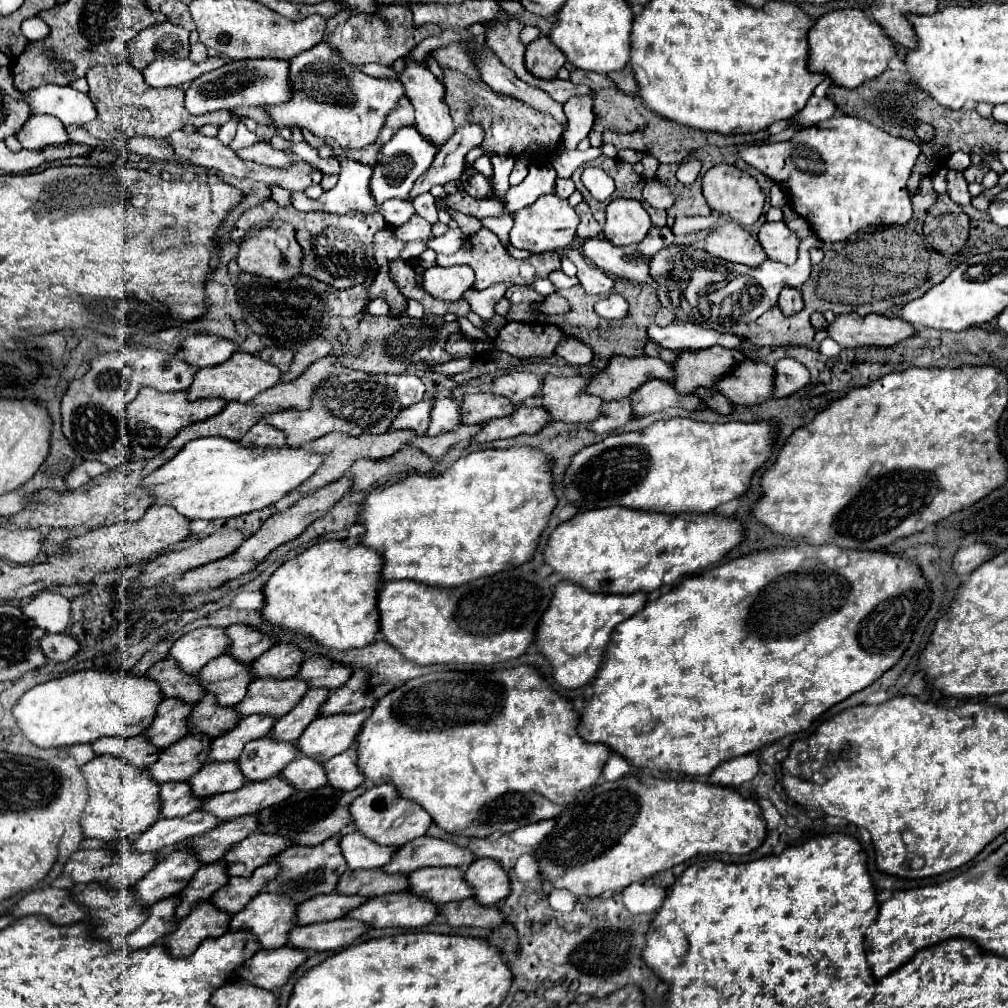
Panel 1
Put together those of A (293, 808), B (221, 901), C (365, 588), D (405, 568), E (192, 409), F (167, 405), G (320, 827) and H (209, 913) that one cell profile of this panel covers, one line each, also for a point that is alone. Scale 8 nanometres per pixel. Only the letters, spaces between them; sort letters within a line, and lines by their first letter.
A G
B
C
D
E F
H

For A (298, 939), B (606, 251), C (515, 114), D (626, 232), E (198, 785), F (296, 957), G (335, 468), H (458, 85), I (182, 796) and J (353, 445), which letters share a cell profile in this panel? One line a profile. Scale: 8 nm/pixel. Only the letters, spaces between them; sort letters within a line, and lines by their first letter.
A
B
C H
D
E
F
G J
I

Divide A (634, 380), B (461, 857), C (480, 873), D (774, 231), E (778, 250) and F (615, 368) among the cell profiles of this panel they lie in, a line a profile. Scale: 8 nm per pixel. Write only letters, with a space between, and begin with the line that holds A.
A F
B
C
D E

